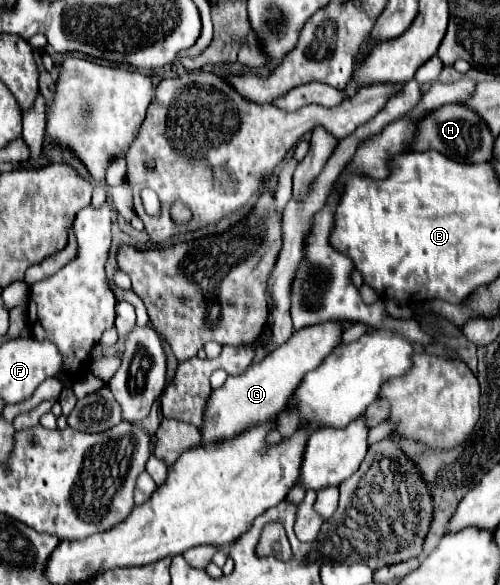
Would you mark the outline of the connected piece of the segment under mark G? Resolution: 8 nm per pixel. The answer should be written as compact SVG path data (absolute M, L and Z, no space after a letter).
M326 321L320 325L304 327L304 331L294 331L288 343L278 347L260 363L252 363L248 371L236 377L228 377L224 387L212 391L208 399L206 423L202 429L202 443L228 439L252 425L258 425L274 417L280 409L288 405L294 397L296 387L302 383L308 371L314 371L324 357L328 357L342 341L344 321Z

